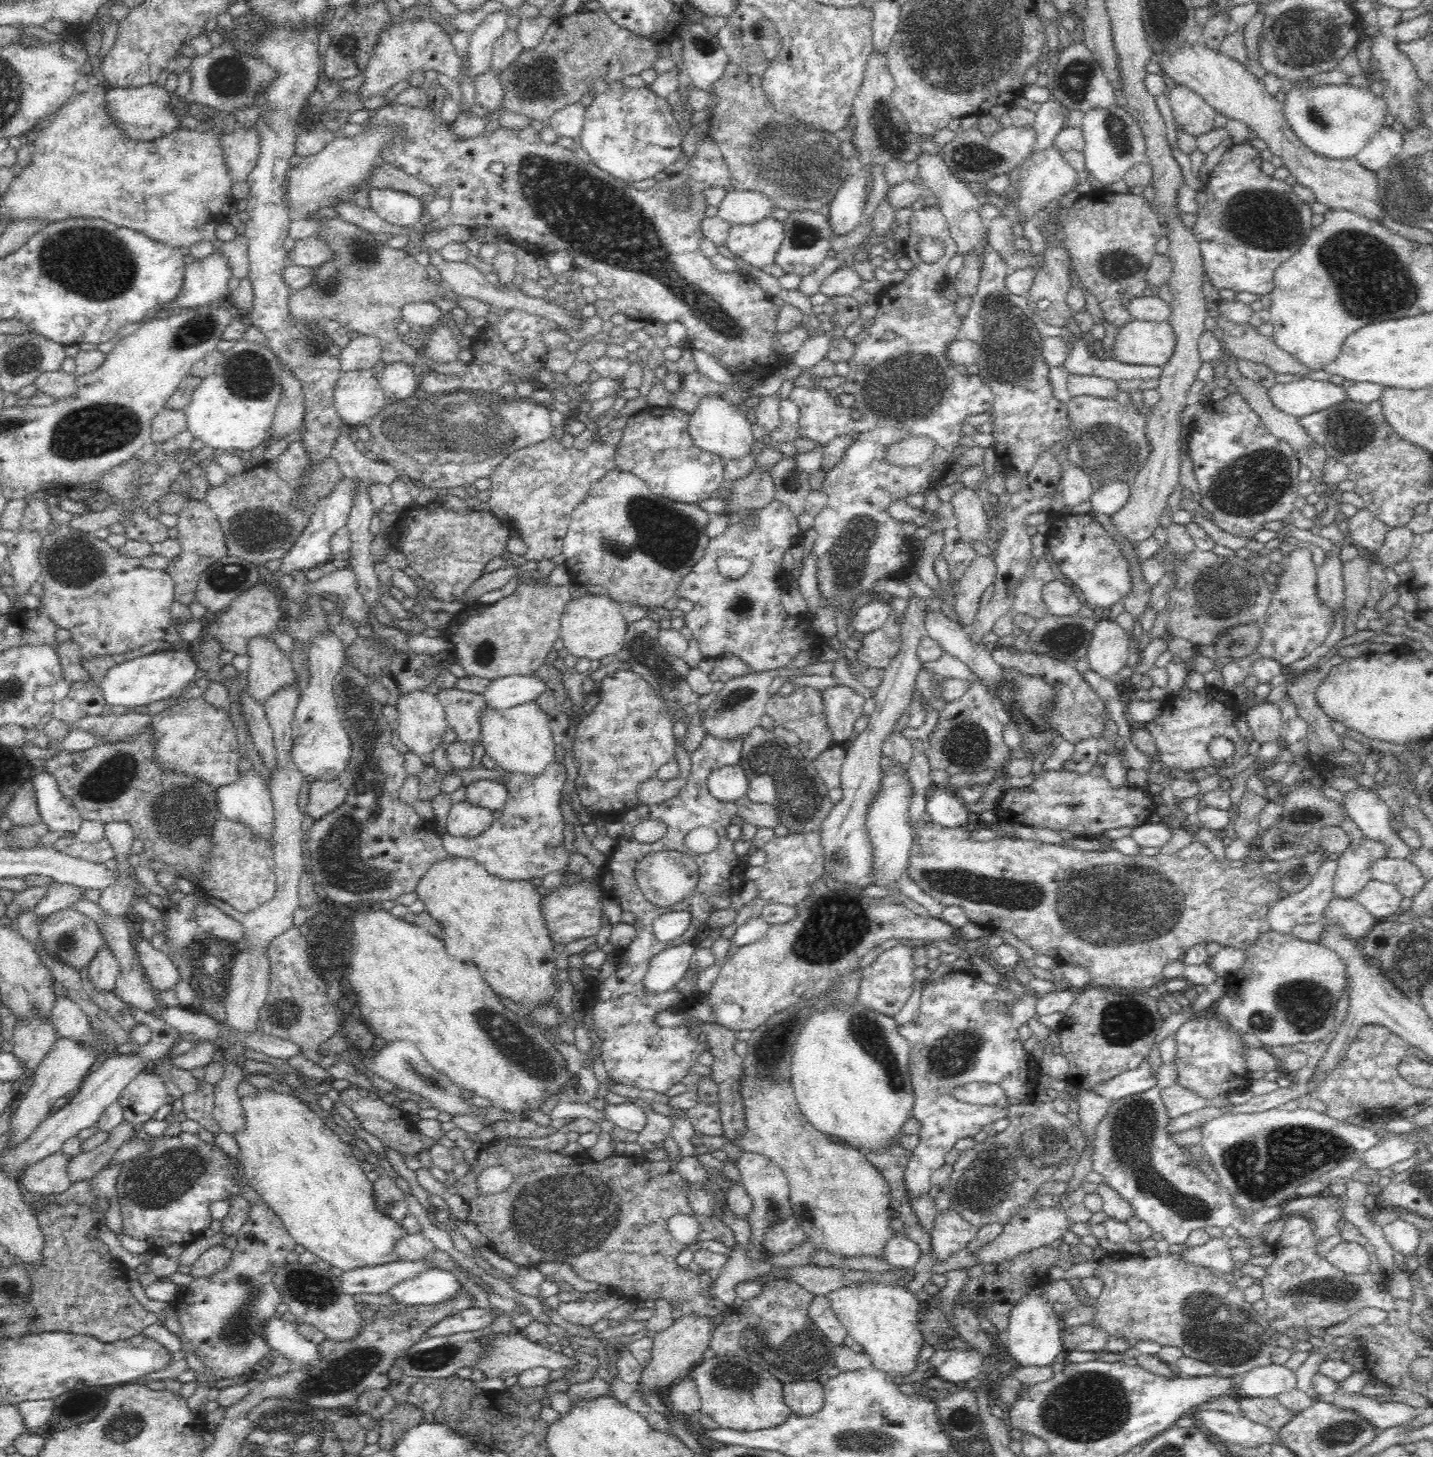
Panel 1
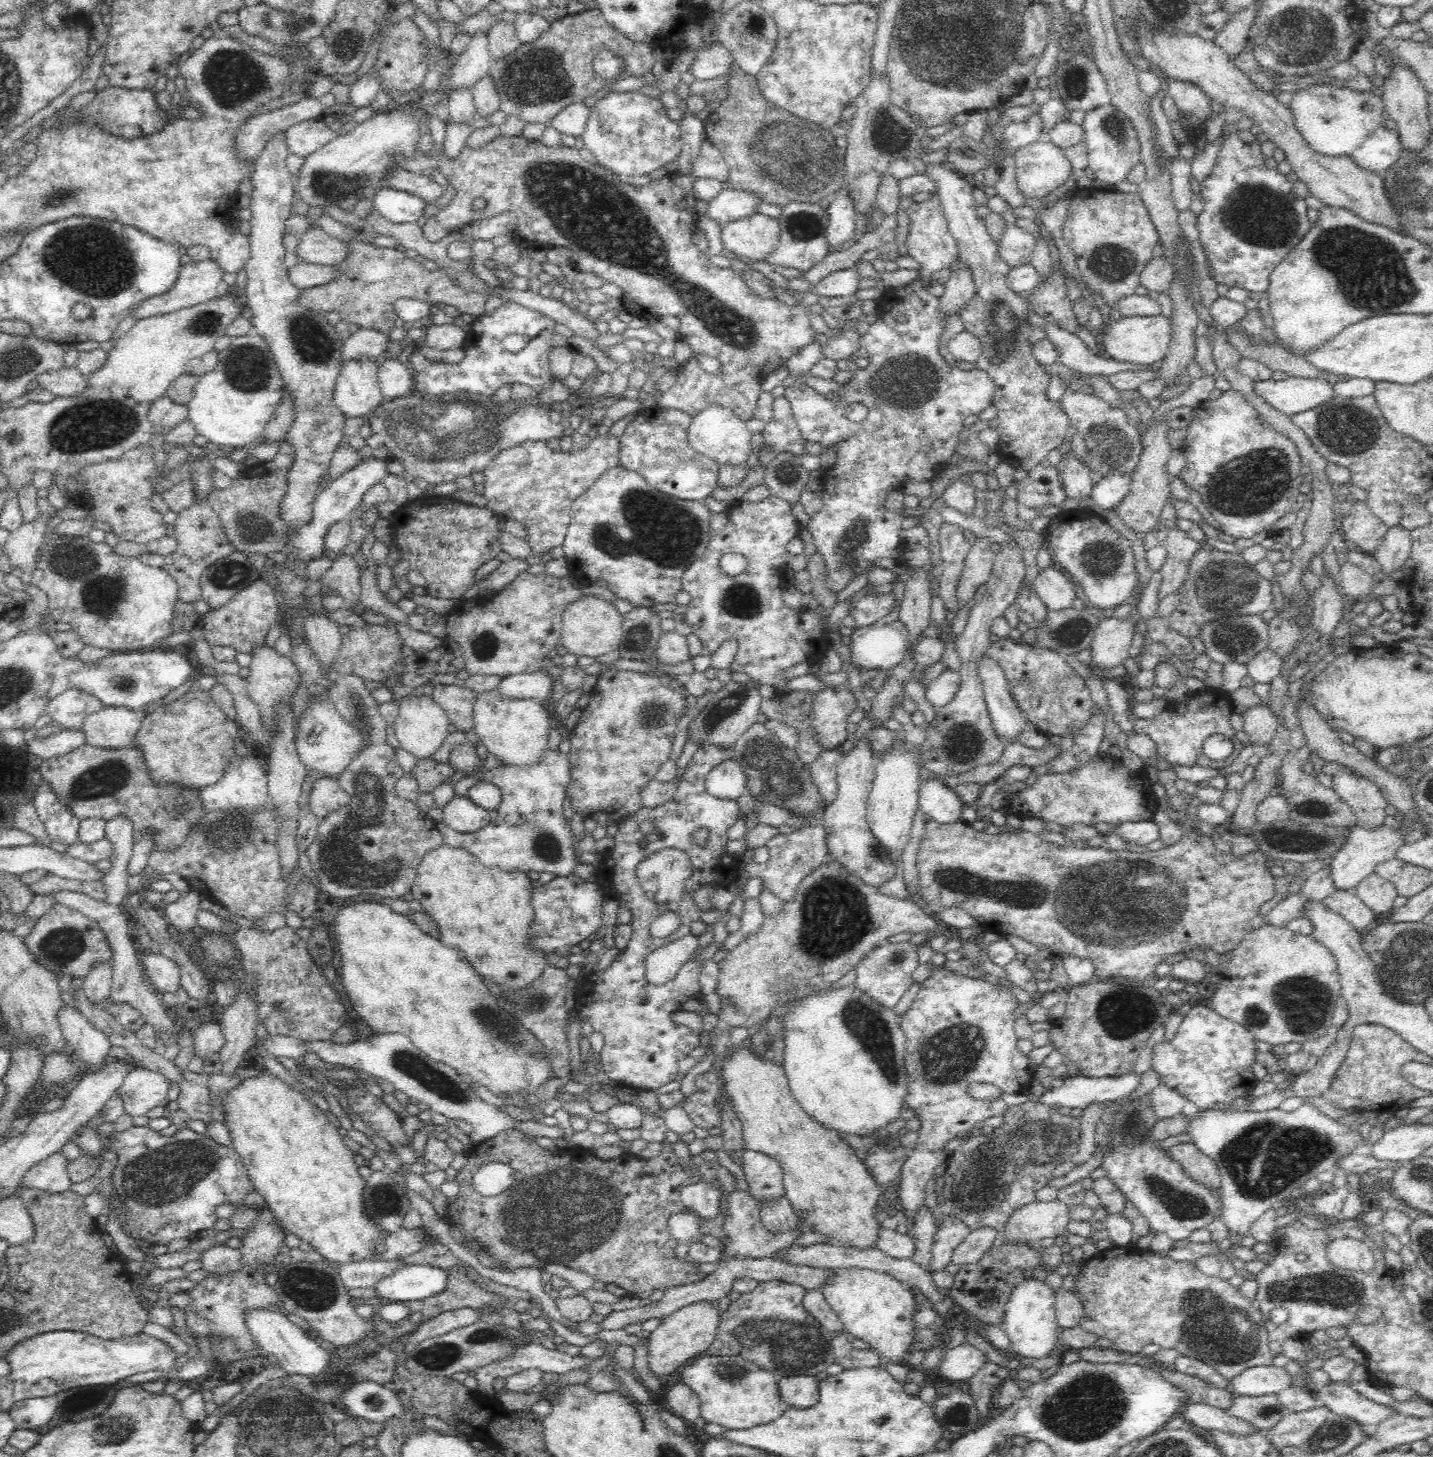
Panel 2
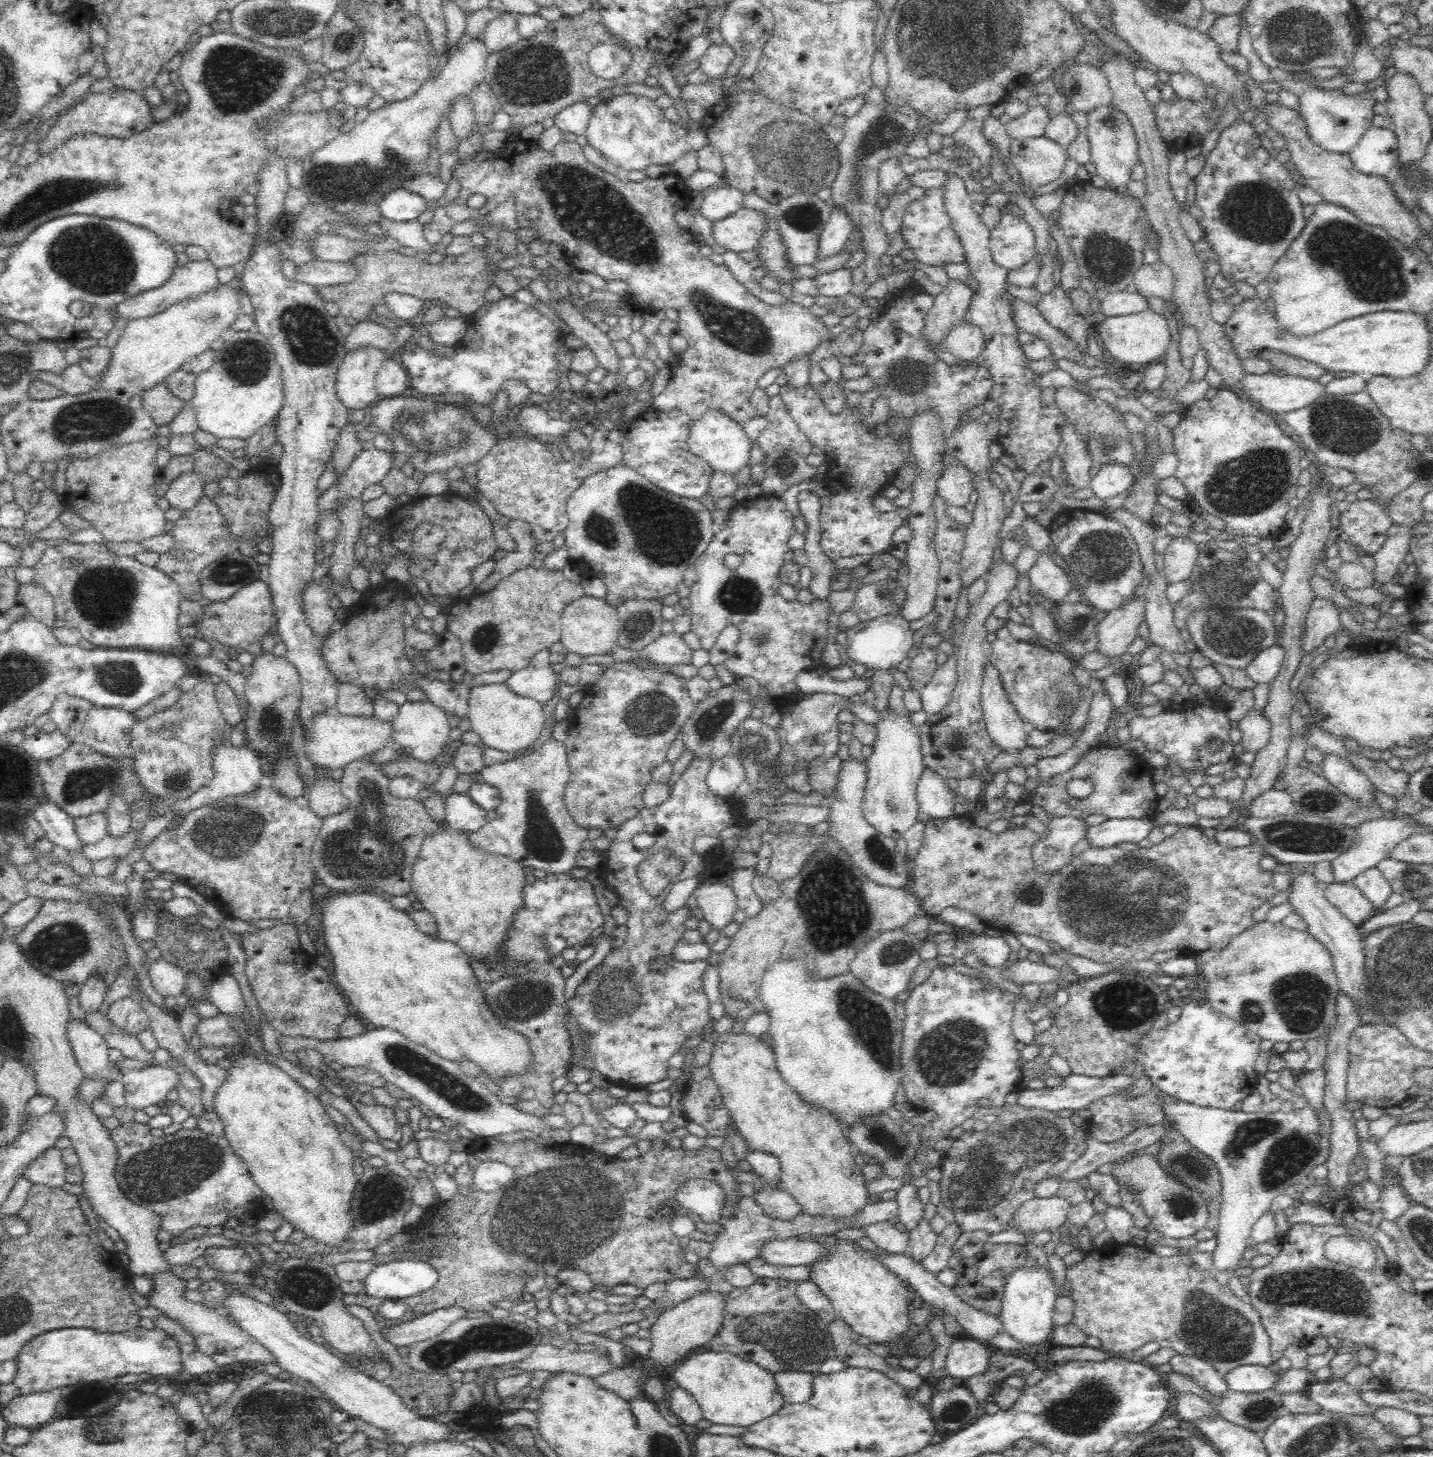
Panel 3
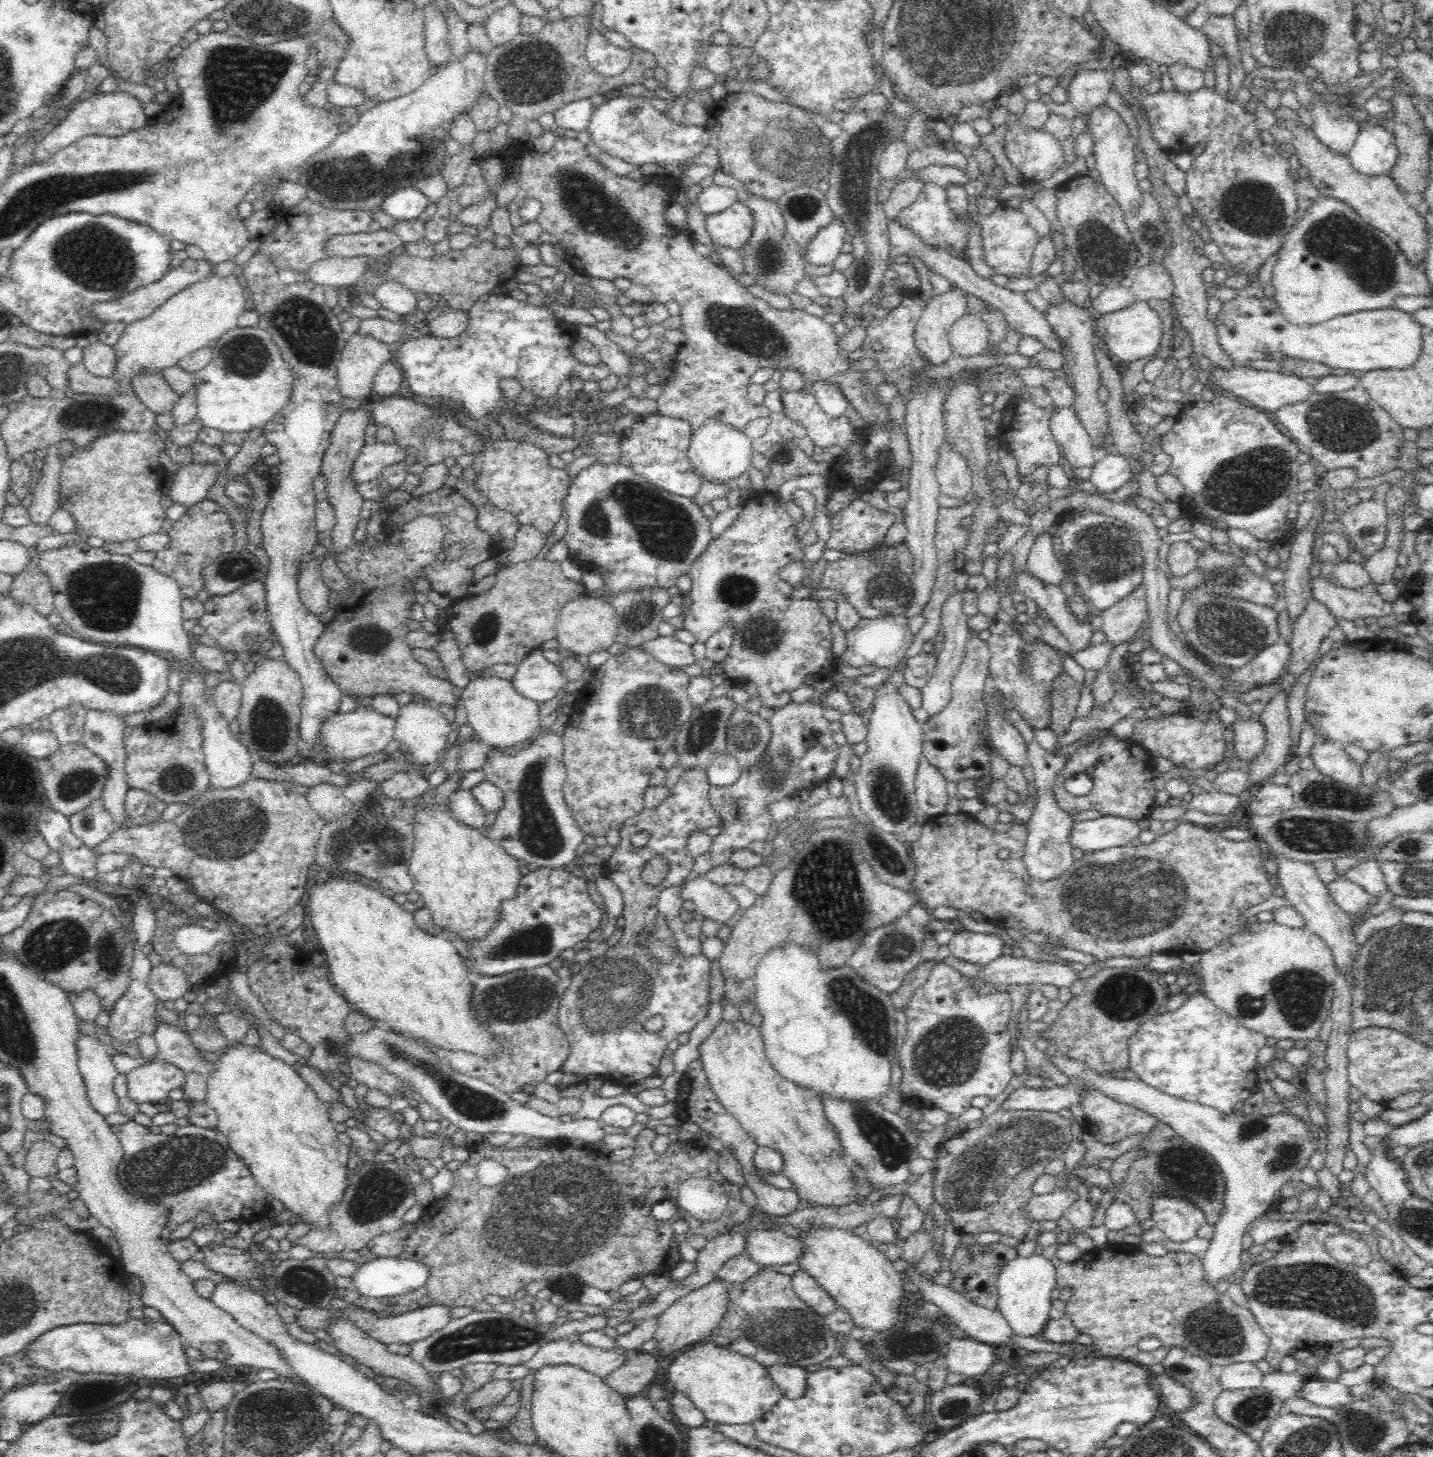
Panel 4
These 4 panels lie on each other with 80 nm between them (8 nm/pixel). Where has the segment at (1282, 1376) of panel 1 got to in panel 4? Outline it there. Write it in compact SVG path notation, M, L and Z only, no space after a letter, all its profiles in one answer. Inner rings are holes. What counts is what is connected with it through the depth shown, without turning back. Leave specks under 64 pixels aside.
M1236 1362L1214 1367L1214 1374L1222 1386L1222 1391L1260 1388L1264 1373L1265 1368L1262 1365L1248 1362Z

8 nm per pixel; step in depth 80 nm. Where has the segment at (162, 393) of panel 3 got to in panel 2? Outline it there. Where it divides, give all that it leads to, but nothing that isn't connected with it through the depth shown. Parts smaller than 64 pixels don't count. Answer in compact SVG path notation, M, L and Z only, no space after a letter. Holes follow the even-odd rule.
M167 396L156 400L150 408L149 421L154 435L166 435L174 432L182 422L187 420L187 406L171 402Z

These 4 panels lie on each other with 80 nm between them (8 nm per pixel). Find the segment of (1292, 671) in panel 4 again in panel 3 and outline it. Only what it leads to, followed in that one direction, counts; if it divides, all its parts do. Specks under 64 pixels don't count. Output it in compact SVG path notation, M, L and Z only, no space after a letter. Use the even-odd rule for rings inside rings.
M1314 596L1306 617L1301 642L1305 652L1316 650L1330 634L1340 630L1338 616L1340 616L1340 606L1336 602L1325 596Z

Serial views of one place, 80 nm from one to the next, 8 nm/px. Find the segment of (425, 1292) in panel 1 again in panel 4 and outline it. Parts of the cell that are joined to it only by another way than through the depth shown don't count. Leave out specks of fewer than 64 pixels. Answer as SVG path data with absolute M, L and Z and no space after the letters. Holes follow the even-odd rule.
M376 1257L357 1264L352 1273L353 1289L362 1296L384 1298L398 1296L427 1281L425 1264L406 1258Z

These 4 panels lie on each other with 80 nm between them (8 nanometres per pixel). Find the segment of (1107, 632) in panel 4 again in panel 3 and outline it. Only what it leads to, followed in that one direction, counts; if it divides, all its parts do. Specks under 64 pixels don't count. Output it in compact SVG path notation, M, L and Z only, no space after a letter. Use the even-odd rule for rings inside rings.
M1144 597L1134 598L1123 607L1108 611L1108 615L1096 626L1096 649L1102 653L1102 657L1106 657L1108 662L1114 662L1126 654L1128 646L1137 637L1138 626L1144 618Z

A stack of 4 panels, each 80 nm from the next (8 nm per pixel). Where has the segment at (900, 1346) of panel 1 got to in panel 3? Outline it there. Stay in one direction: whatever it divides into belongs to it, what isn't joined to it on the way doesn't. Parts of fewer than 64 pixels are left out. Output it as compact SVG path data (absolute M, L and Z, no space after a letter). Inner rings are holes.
M840 1240L838 1244L832 1244L832 1250L836 1252L832 1260L813 1261L809 1265L813 1281L797 1283L800 1302L824 1322L830 1324L840 1318L852 1332L867 1338L871 1344L892 1348L906 1334L910 1324L906 1283L882 1261L870 1258L858 1244Z

